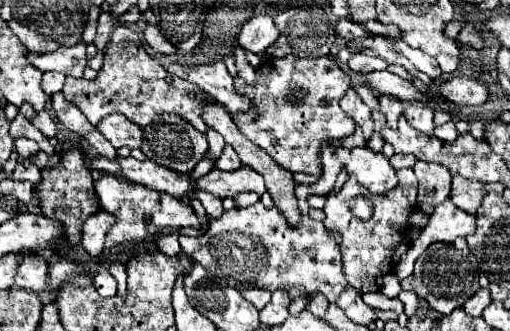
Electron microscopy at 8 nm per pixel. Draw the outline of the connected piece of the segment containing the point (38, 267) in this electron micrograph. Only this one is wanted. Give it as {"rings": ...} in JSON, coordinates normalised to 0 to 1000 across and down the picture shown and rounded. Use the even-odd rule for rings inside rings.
{"rings":[[[51,770],[31,825],[31,867],[82,885],[94,861],[94,795],[82,770]]]}

